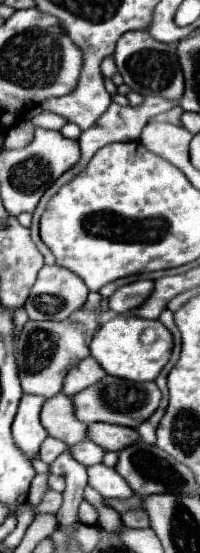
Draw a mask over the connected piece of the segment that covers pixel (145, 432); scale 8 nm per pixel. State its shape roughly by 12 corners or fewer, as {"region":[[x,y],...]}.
{"region":[[165,389],[163,401],[141,427],[135,429],[139,439],[155,443],[155,429],[165,413]]}

